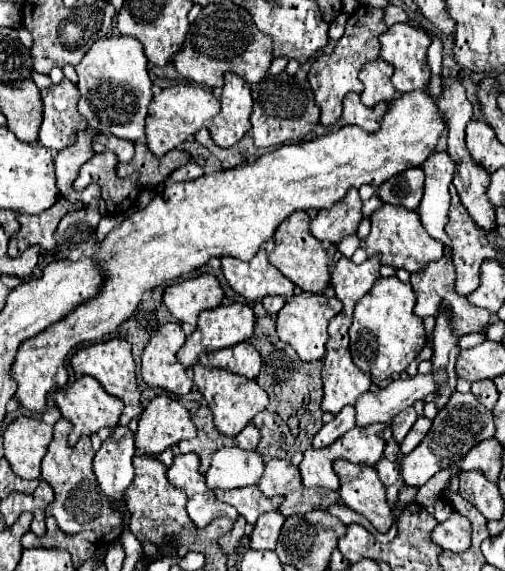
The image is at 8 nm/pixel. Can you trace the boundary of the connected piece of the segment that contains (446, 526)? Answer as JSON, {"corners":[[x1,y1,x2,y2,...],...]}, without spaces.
{"corners":[[452,512,452,516,446,522,438,524,434,528,432,538,444,550,466,552,470,548,470,544,472,544,470,532,472,532,470,530,470,520,464,518,462,514,458,514,458,512]]}

